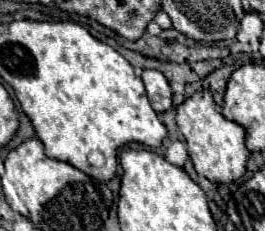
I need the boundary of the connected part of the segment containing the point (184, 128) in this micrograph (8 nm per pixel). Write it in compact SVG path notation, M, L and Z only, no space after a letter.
M195 92L177 106L177 126L187 140L187 150L197 174L221 184L229 184L245 174L249 158L249 150L245 148L245 130L219 112L209 92Z

